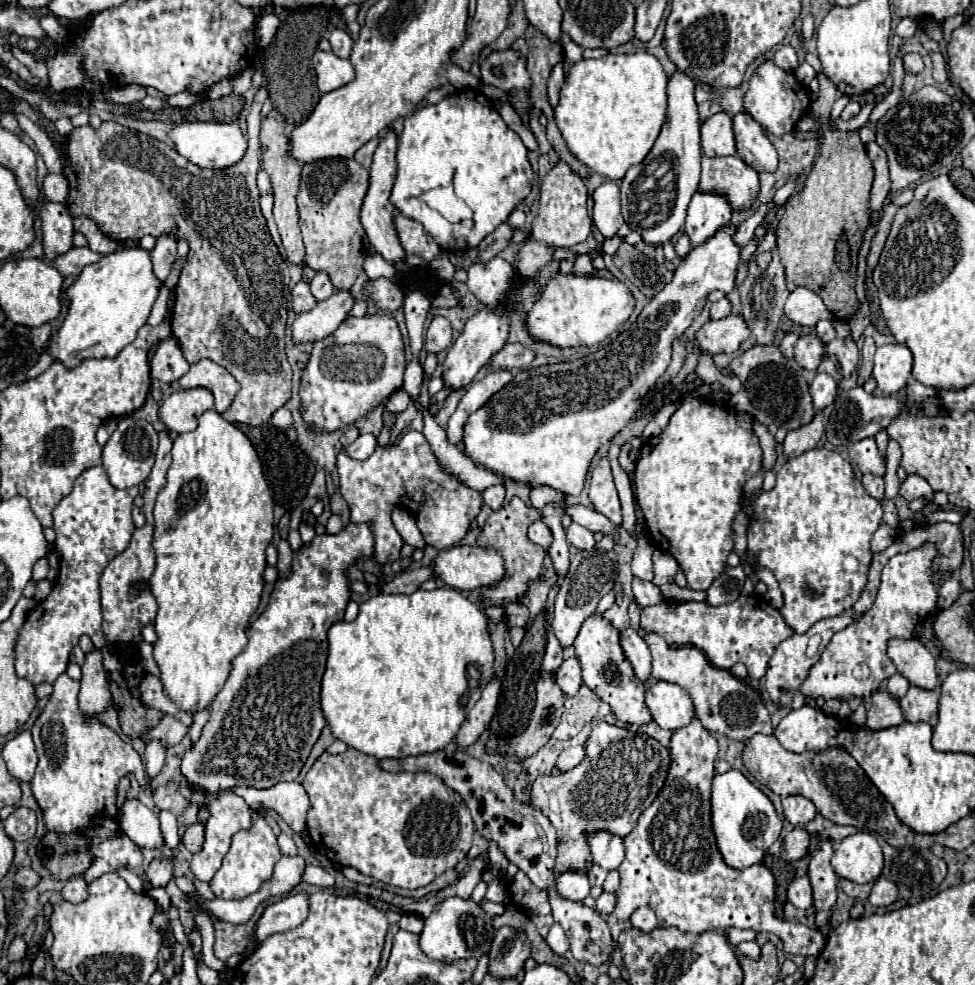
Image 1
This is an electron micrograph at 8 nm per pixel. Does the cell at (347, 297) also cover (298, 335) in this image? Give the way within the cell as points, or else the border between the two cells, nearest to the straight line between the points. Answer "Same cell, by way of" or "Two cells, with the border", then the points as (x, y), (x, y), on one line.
Same cell, by way of (335, 302)

